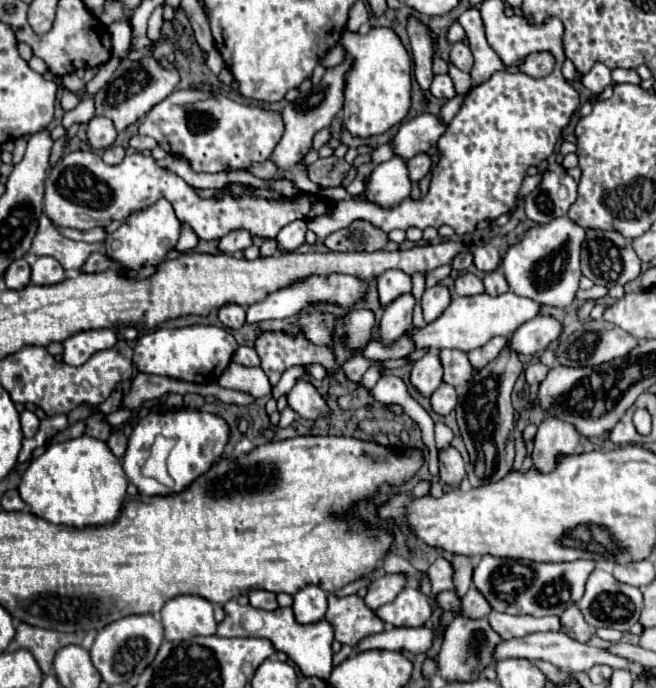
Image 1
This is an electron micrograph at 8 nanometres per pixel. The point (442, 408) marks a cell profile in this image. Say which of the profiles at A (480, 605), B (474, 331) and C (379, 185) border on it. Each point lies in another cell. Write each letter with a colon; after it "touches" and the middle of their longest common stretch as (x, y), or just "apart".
A: apart
B: apart
C: apart

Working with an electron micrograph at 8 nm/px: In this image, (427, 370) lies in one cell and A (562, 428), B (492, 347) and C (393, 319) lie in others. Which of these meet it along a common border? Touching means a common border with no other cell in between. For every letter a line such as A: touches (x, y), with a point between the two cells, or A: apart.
A: apart
B: apart
C: apart

